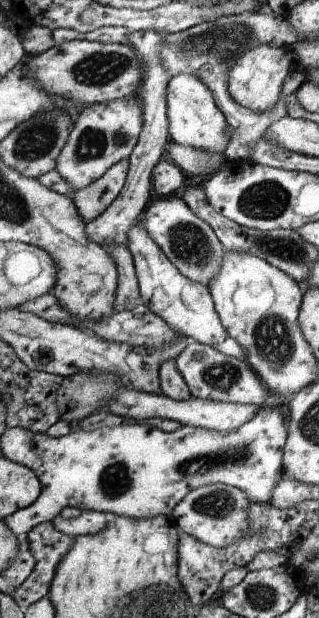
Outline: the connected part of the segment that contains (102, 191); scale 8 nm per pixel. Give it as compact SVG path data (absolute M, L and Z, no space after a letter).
M130 159L121 160L101 178L94 180L91 186L76 192L74 201L86 222L101 216L119 198L127 182L129 170Z

